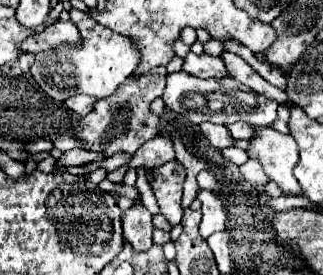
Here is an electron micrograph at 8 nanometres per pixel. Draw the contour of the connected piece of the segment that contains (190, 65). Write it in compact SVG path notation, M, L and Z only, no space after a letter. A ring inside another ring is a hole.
M189 53L189 55L185 57L183 71L185 71L185 73L191 73L191 75L195 75L195 77L201 77L201 79L225 77L225 75L227 75L227 69L225 69L225 63L221 61L221 57L195 55L195 53Z

